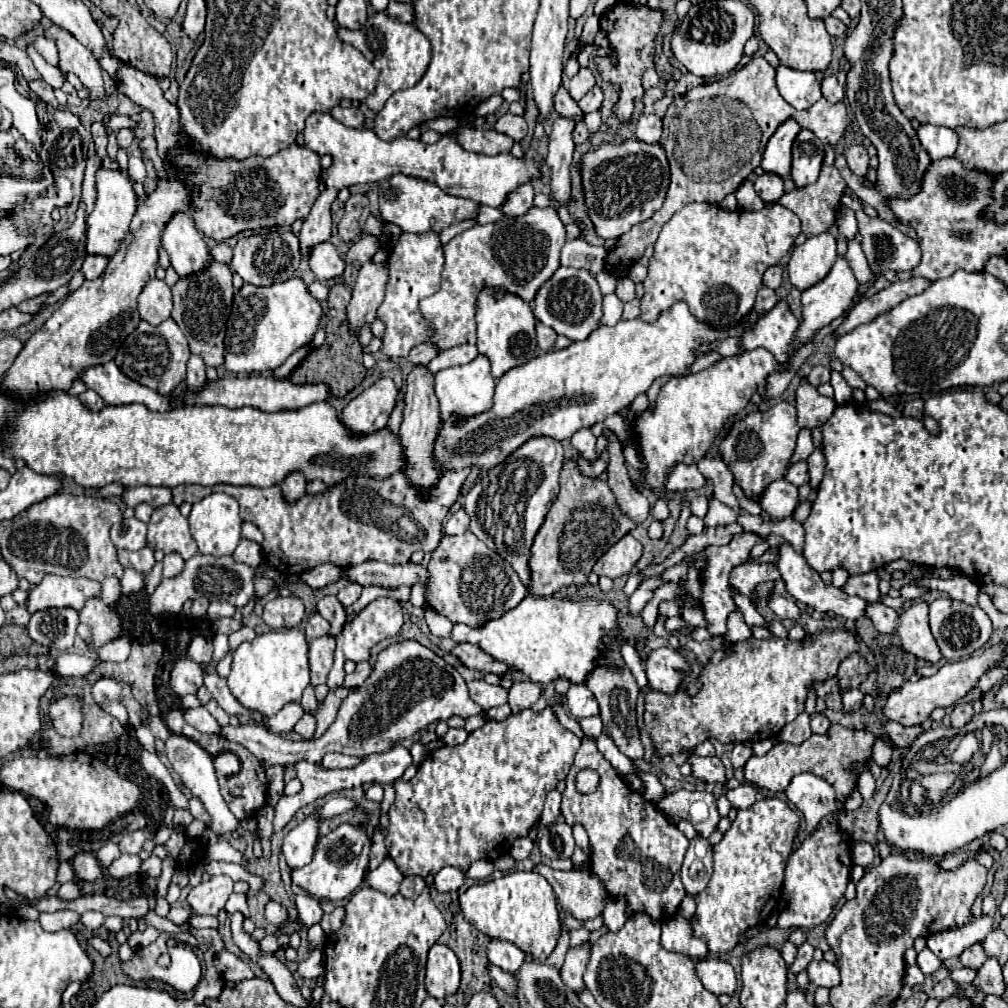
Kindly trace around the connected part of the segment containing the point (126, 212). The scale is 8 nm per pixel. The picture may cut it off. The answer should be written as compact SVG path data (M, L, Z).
M103 166L95 172L95 188L97 188L97 198L95 198L93 212L87 216L87 246L85 246L85 250L89 254L101 254L101 256L109 258L117 252L121 238L129 230L131 218L137 210L137 196L131 188L129 178L123 172L107 170Z

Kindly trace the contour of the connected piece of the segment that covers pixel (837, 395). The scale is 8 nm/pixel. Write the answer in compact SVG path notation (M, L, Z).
M832 370L830 384L834 389L834 400L838 405L848 403L852 399L852 388L842 377L841 373Z

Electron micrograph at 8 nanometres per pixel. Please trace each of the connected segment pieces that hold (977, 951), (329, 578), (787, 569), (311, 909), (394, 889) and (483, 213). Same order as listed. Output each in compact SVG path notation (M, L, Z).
M973 944L959 958L961 958L961 964L963 966L969 966L969 968L981 968L981 964L987 960L985 950L981 948L981 944Z
M319 564L317 568L303 572L301 580L305 584L309 584L311 588L323 588L323 586L339 580L339 572L341 572L341 568L337 568L335 564Z
M779 544L779 546L775 546L775 548L769 548L761 558L757 558L757 560L753 560L753 562L775 562L777 568L779 568L779 572L781 572L781 578L783 578L785 584L787 584L789 594L791 594L793 598L797 598L799 602L807 604L807 606L813 608L813 610L819 610L819 612L831 612L831 610L833 610L837 616L843 616L843 618L847 618L847 620L857 620L857 618L865 616L865 606L867 606L867 604L865 604L863 598L859 598L859 596L849 596L849 594L845 594L843 590L839 590L839 588L835 588L835 586L827 586L827 584L821 580L819 572L815 572L815 570L805 562L805 558L791 548L791 544Z
M297 894L295 896L295 908L299 912L299 918L307 924L307 926L313 926L317 922L321 922L321 916L323 916L323 910L319 908L319 900L309 896L309 894Z
M387 856L375 870L369 870L369 872L365 874L367 886L371 886L373 890L383 892L385 896L397 894L401 880L403 880L403 874L401 874L401 870L393 864L393 860L391 860L389 856Z
M481 206L479 214L477 214L475 218L477 218L479 224L487 224L487 222L497 222L497 220L501 220L503 216L505 216L505 214L503 214L501 208L485 208L485 206Z

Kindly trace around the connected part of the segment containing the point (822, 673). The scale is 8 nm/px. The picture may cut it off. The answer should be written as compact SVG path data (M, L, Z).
M819 632L813 638L805 638L801 642L789 642L787 638L771 638L771 640L745 640L733 644L733 652L715 650L711 662L703 668L699 682L701 690L695 696L689 696L687 690L677 690L673 694L647 690L645 692L645 728L651 736L655 754L659 758L667 754L679 752L693 752L693 748L705 738L715 738L725 744L739 744L739 742L757 742L765 738L777 738L781 728L787 722L793 722L797 714L805 710L807 686L815 680L823 682L837 674L839 664L857 652L855 634L851 632Z

